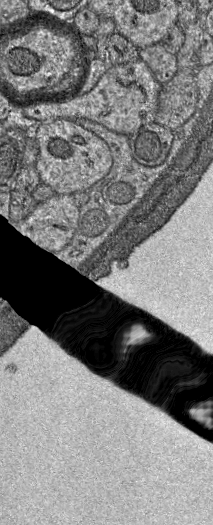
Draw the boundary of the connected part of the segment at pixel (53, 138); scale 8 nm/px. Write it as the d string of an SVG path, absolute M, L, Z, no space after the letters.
M74 120L39 122L33 131L33 137L38 145L35 168L41 183L51 187L55 195L87 192L110 170L112 155L106 142Z

